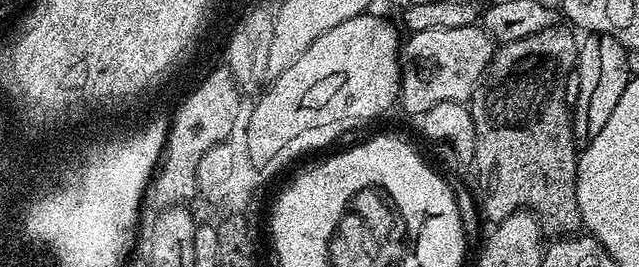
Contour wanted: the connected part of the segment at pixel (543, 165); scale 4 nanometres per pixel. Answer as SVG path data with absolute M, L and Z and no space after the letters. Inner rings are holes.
M550 26L533 36L525 36L525 40L502 43L469 99L477 136L473 166L479 169L482 217L494 224L519 210L529 210L539 219L547 236L575 236L583 226L581 212L577 208L579 154L567 100L567 78L576 69L580 43L577 38L575 42L570 29L562 30L561 26Z

